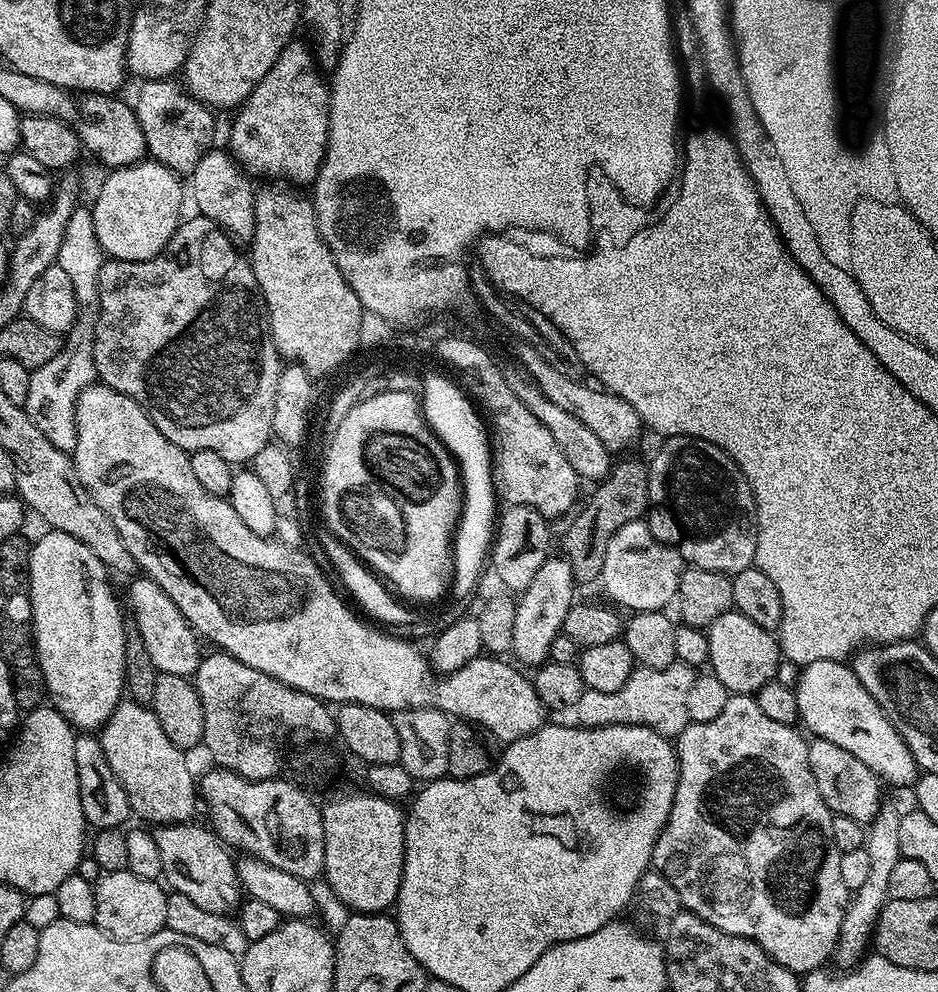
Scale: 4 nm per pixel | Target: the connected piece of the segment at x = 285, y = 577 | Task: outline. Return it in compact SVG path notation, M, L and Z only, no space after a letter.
M94 382L82 392L76 403L76 429L78 430L78 442L76 443L74 459L78 470L78 478L82 478L82 486L86 486L86 490L92 495L94 502L98 502L98 506L102 506L102 510L108 515L110 522L114 522L114 526L118 526L118 534L122 534L122 542L126 542L126 550L130 550L130 554L134 554L137 569L143 575L160 583L162 590L166 590L166 594L170 594L174 606L178 606L178 610L182 610L189 626L205 641L208 639L210 643L214 644L212 646L228 652L234 659L241 660L246 666L262 671L263 674L268 674L271 678L276 678L278 682L285 683L286 686L305 691L306 694L314 695L318 699L331 702L336 706L365 704L366 706L381 708L383 712L389 714L401 712L407 708L437 708L445 712L449 718L455 718L457 721L469 724L482 725L497 742L503 742L505 745L512 744L518 738L544 727L546 723L546 717L544 717L546 715L545 706L538 698L531 679L527 675L524 677L519 672L521 669L515 663L512 663L513 665L507 664L507 659L493 658L491 655L481 654L475 656L470 662L466 662L456 671L447 673L443 678L438 678L429 657L425 653L423 656L410 641L399 640L396 636L383 636L380 633L383 631L379 627L365 622L351 607L348 609L344 605L345 597L339 591L336 593L332 589L332 584L324 577L323 570L307 556L306 551L286 546L277 538L254 534L254 530L249 530L246 522L242 522L242 518L238 518L238 513L234 510L231 500L210 494L210 490L202 490L198 478L194 478L191 455L184 449L174 446L174 442L170 442L166 438L166 434L162 434L162 430L158 430L158 426L154 426L154 422L148 417L146 410L134 398L130 398L110 386Z

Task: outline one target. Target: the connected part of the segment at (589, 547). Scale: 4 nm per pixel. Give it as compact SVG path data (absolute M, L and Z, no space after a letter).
M620 460L613 463L610 473L595 485L592 497L580 513L571 517L572 525L564 532L562 555L570 564L572 579L577 585L596 584L602 574L602 562L606 558L606 546L610 538L630 522L641 519L650 508L648 493L648 469L643 460Z

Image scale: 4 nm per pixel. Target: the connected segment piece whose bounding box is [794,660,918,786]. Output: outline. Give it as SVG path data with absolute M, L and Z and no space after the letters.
M839 660L826 662L810 662L799 669L800 677L794 685L794 693L799 712L799 723L805 724L817 740L834 742L834 746L842 746L842 750L850 750L858 762L866 762L875 776L881 781L892 784L916 783L918 769L914 754L906 746L904 736L886 718L878 703L858 682L854 670Z

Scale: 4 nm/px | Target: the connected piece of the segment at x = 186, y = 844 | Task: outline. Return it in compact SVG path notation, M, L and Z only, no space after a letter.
M196 823L166 824L152 832L162 858L163 879L171 891L186 894L202 910L223 916L235 913L242 904L242 889L233 853L211 827Z

